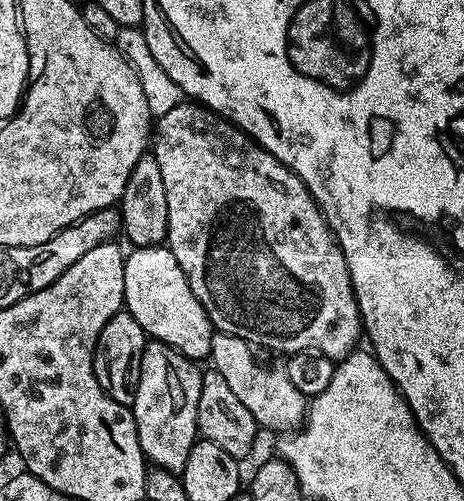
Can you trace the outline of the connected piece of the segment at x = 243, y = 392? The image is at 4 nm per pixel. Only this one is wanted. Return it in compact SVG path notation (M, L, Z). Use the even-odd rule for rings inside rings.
M214 334L209 350L212 370L223 373L223 378L227 380L227 385L243 401L243 406L251 412L251 417L255 417L258 428L269 431L285 431L292 433L307 418L307 397L291 385L289 376L280 370L268 371L265 367L257 364L257 359L253 356L254 348L247 340L237 336Z

